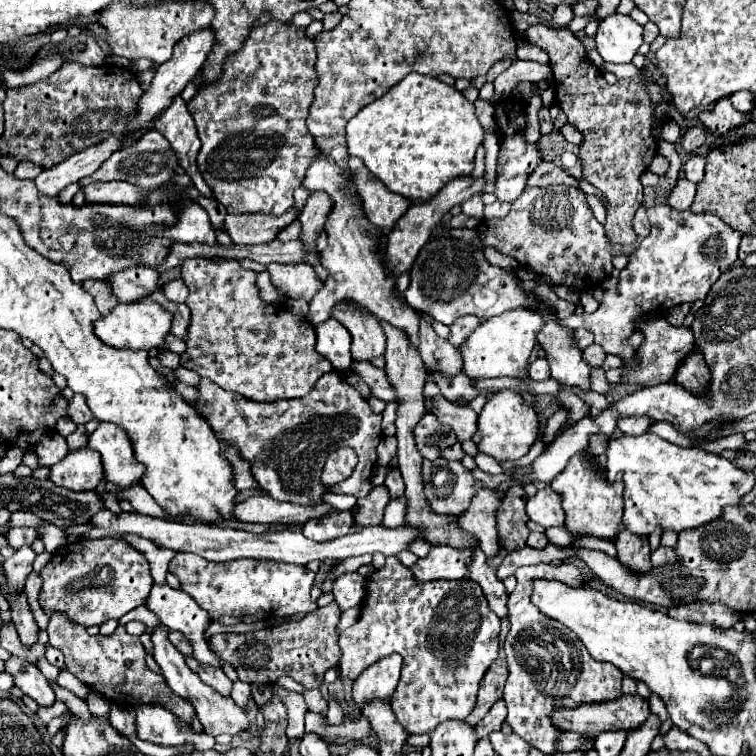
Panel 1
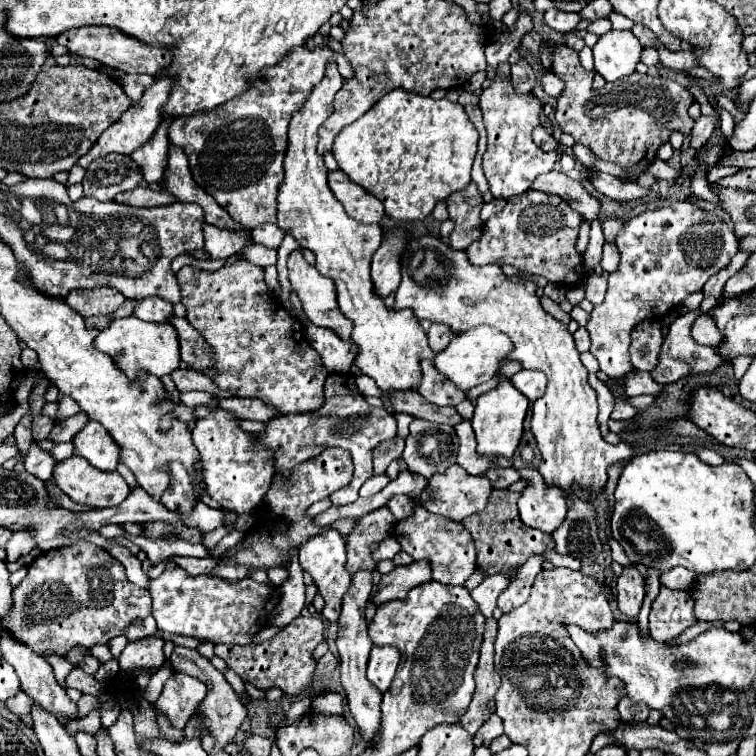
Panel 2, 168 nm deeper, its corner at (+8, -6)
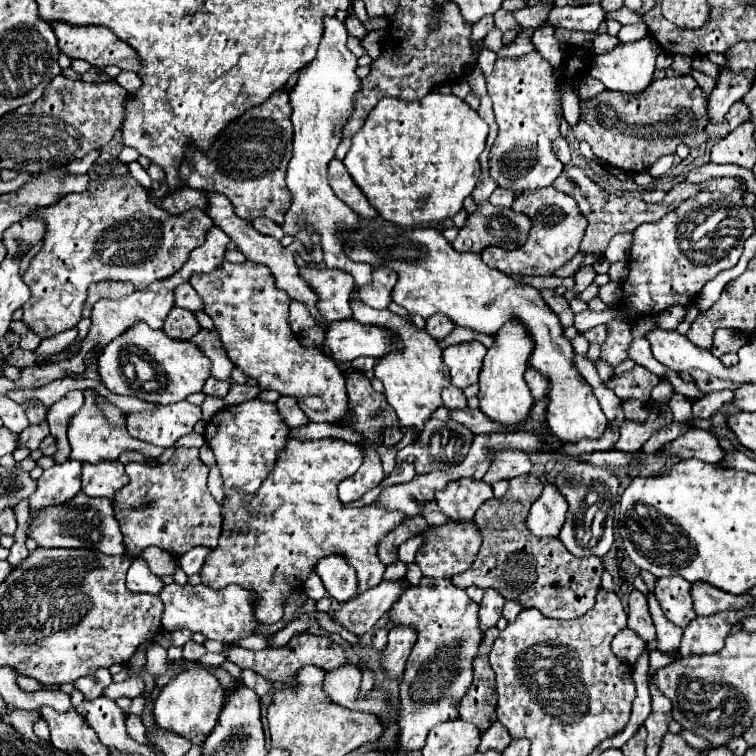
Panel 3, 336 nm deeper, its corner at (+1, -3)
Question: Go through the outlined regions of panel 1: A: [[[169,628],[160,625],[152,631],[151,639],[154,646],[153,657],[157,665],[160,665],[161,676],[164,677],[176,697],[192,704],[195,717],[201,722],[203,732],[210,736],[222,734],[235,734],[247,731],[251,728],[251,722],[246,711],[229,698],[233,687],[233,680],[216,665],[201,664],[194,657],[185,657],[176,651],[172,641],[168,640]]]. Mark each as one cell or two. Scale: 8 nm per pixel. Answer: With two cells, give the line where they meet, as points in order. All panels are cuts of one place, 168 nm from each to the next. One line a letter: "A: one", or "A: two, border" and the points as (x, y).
A: two, border (185, 657), (185, 663), (204, 682), (228, 697)

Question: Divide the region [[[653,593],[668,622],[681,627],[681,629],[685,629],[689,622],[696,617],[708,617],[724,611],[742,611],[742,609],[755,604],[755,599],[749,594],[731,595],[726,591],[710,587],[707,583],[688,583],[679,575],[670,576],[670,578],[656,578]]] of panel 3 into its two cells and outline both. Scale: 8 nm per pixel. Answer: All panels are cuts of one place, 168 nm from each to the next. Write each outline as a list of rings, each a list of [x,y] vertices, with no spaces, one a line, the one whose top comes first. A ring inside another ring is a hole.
[[[679,575],[655,580],[653,593],[663,614],[668,622],[681,629],[696,619],[691,589],[692,584]]]
[[[707,583],[692,584],[691,591],[696,617],[708,617],[724,611],[742,611],[755,604],[755,599],[749,594],[731,595]]]

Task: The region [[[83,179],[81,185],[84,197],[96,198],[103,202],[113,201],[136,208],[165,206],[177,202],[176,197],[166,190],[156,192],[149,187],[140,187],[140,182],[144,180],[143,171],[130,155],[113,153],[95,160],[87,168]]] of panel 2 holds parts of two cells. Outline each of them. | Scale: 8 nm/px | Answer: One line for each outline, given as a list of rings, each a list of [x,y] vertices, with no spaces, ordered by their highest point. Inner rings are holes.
[[[113,153],[92,162],[83,179],[84,197],[107,202],[113,201],[118,193],[139,188],[144,176],[130,155]]]
[[[139,187],[124,193],[118,193],[113,198],[113,202],[136,208],[150,208],[174,203],[177,202],[177,199],[166,190],[156,192],[149,187]]]

